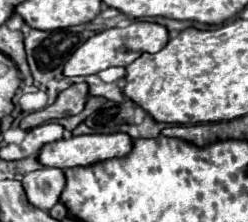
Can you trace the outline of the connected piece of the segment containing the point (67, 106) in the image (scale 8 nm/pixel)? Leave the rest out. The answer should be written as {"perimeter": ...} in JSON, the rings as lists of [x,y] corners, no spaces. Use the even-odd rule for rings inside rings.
{"perimeter":[[[75,83],[71,87],[67,87],[65,91],[59,93],[57,101],[41,111],[29,113],[23,117],[23,121],[19,123],[21,129],[29,131],[33,127],[39,127],[51,119],[61,119],[61,117],[69,117],[69,115],[79,115],[85,107],[85,101],[89,97],[89,87],[87,83]]]}

